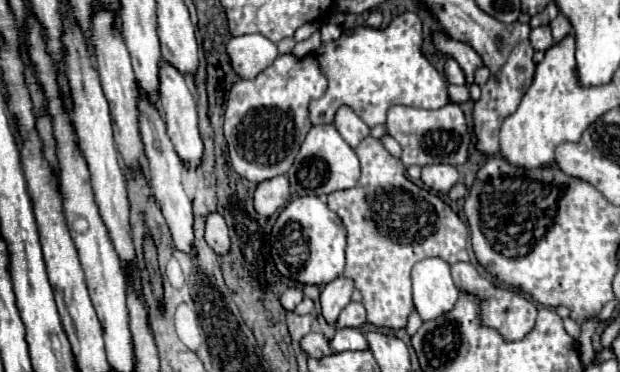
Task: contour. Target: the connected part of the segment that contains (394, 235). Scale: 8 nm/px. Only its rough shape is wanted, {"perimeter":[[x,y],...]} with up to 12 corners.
{"perimeter":[[378,139],[330,193],[368,323],[402,329],[412,265],[468,261],[468,227]]}

